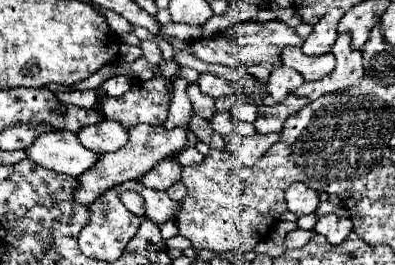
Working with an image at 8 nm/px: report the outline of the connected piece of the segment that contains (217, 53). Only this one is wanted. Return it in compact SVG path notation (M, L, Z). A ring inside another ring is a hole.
M248 20L236 23L210 39L192 41L190 51L194 57L198 57L206 63L220 63L220 65L230 65L230 67L238 67L238 69L262 65L268 71L274 71L280 67L280 55L282 55L284 47L288 47L288 45L302 47L302 43L304 41L294 33L294 29L282 21L262 21L260 23Z

